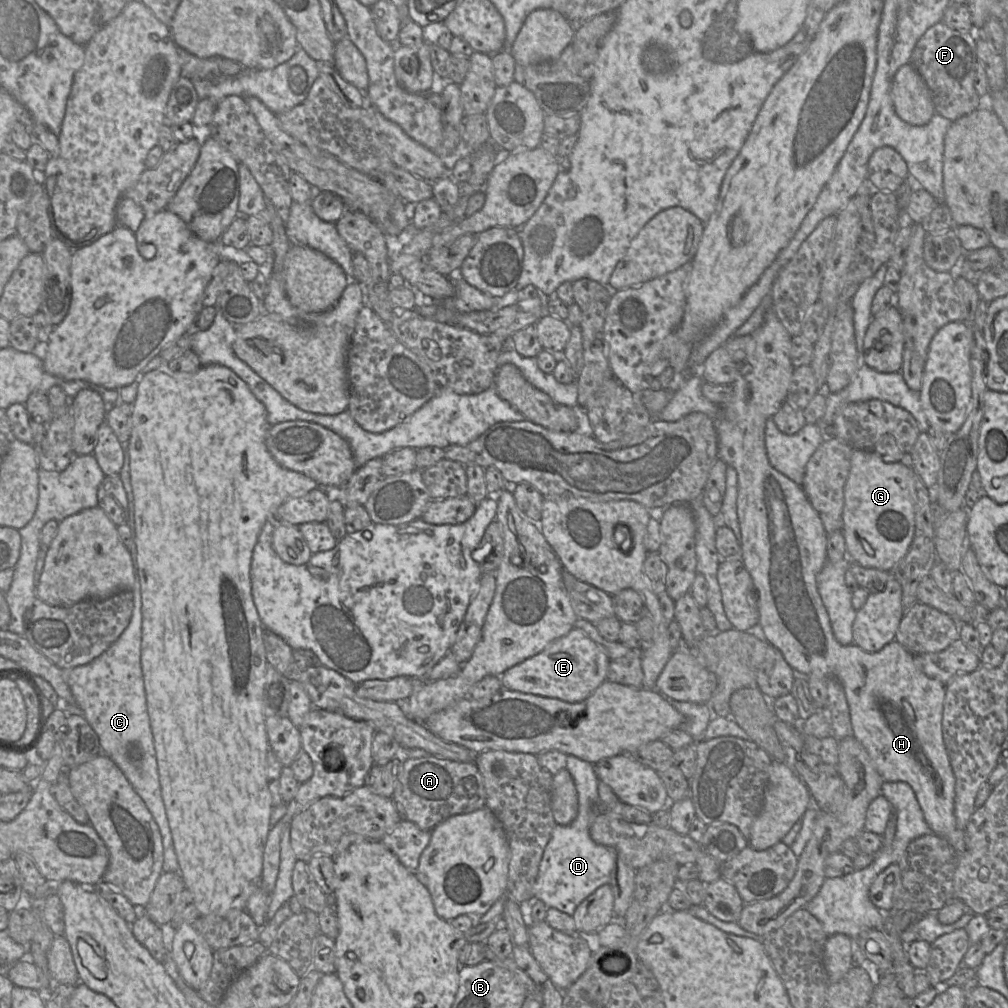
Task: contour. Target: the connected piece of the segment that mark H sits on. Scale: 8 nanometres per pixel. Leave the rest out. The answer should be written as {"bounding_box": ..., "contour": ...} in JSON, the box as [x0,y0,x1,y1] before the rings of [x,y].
{"bounding_box":[715,309,965,853],"contour":[[[773,309],[768,310],[765,315],[763,324],[751,333],[754,342],[754,351],[752,355],[748,355],[740,365],[740,376],[731,384],[733,387],[733,396],[731,400],[722,406],[722,411],[719,419],[715,422],[717,434],[718,459],[725,462],[728,466],[733,467],[737,472],[738,479],[738,494],[737,494],[737,518],[741,532],[741,549],[739,557],[742,560],[746,570],[751,576],[757,595],[757,608],[759,613],[759,623],[757,632],[772,646],[780,650],[784,659],[790,667],[808,677],[810,674],[815,674],[823,681],[829,677],[835,677],[843,686],[845,697],[850,712],[850,720],[853,729],[853,736],[865,748],[871,761],[873,762],[877,772],[887,782],[906,782],[913,789],[917,801],[921,807],[924,819],[932,833],[944,838],[956,853],[961,853],[965,850],[965,832],[959,830],[956,825],[954,815],[954,796],[955,796],[955,777],[950,765],[950,760],[944,745],[942,733],[942,716],[946,686],[940,681],[928,677],[920,668],[916,655],[905,649],[896,640],[886,644],[877,652],[866,652],[854,643],[849,645],[840,644],[834,637],[828,613],[823,605],[821,596],[818,592],[816,577],[827,562],[827,535],[823,523],[809,502],[802,487],[794,483],[791,479],[777,471],[770,464],[766,447],[765,447],[765,426],[766,421],[772,418],[780,409],[782,404],[787,400],[788,388],[791,377],[794,371],[794,366],[790,358],[791,335],[786,331],[780,320],[777,318]]]}

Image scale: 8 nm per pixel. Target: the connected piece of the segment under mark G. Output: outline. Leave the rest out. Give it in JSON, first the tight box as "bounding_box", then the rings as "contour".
{"bounding_box":[842,450,915,571],"contour":[[[854,450],[842,513],[850,562],[890,571],[906,555],[913,540],[915,504],[914,469],[908,461],[888,463],[873,450]]]}

